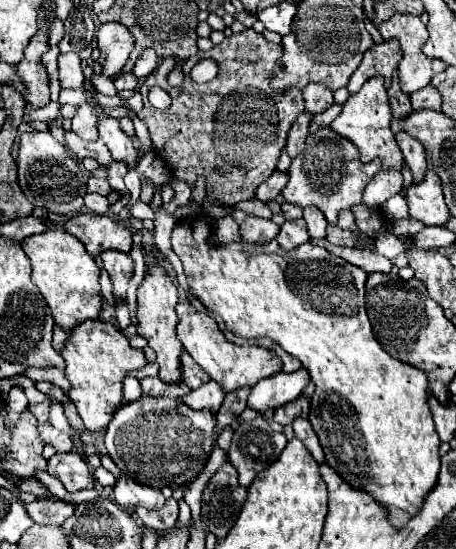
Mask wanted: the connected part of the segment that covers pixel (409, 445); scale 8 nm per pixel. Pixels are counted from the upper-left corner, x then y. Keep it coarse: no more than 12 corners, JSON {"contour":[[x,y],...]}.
{"contour":[[310,242],[172,248],[202,304],[316,386],[326,462],[416,516],[428,378],[382,350],[366,272]]}

